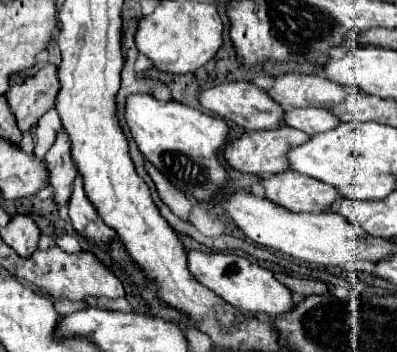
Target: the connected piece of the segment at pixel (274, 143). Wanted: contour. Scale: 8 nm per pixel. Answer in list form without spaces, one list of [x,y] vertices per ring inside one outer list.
[[[285,125],[277,127],[277,129],[269,129],[269,131],[249,131],[249,133],[243,133],[239,139],[233,139],[231,143],[227,143],[223,149],[223,157],[225,157],[227,165],[235,171],[251,173],[257,177],[267,177],[267,175],[275,175],[275,173],[289,169],[289,163],[285,161],[287,151],[301,145],[301,141],[307,141],[307,139],[309,139],[307,133],[289,129]]]

